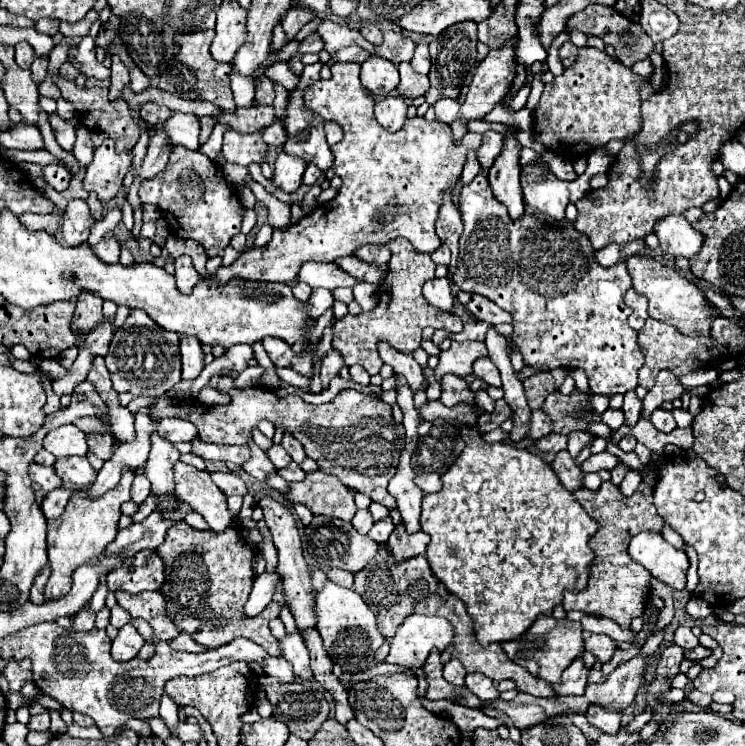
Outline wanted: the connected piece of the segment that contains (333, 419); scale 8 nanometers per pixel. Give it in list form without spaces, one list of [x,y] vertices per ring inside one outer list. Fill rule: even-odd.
[[[249,387],[231,389],[231,405],[227,407],[205,407],[195,399],[163,399],[159,397],[153,407],[153,419],[181,417],[189,419],[199,429],[199,439],[205,443],[229,443],[245,445],[251,441],[253,429],[259,421],[267,419],[275,427],[285,429],[285,433],[295,435],[303,445],[307,457],[319,463],[319,471],[331,473],[341,479],[349,489],[361,491],[371,501],[377,501],[389,509],[395,507],[395,499],[387,493],[387,483],[395,473],[399,463],[399,453],[405,445],[405,429],[395,423],[391,415],[391,405],[373,395],[363,395],[355,389],[343,389],[337,397],[323,405],[311,405],[299,395],[289,393],[277,397],[273,389]]]

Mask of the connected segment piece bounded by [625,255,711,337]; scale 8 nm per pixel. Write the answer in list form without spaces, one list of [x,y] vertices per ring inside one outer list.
[[[633,255],[625,261],[625,265],[627,265],[627,271],[633,279],[633,289],[647,297],[649,315],[653,319],[659,319],[659,321],[665,321],[665,323],[673,325],[683,335],[695,337],[695,335],[707,335],[709,333],[709,329],[711,329],[711,311],[707,311],[709,309],[707,299],[695,283],[687,281],[673,267],[667,267],[667,265],[651,259],[651,257]]]

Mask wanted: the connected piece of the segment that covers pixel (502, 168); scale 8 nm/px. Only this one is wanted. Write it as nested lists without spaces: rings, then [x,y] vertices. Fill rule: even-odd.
[[[505,137],[505,147],[501,155],[495,159],[491,171],[487,173],[491,191],[499,203],[507,207],[511,213],[511,219],[519,219],[525,213],[525,203],[521,197],[521,185],[519,185],[519,149],[521,145],[515,141],[515,137]]]

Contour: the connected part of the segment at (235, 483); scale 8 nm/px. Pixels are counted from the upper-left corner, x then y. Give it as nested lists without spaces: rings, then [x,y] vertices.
[[[215,471],[215,473],[211,473],[211,479],[225,495],[245,495],[247,493],[245,483],[235,473],[219,473],[219,471]]]

